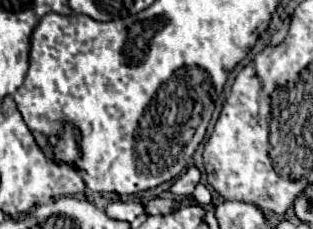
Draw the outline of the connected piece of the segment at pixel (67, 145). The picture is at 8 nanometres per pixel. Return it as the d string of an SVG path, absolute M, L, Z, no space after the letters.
M65 124L65 134L63 134L63 138L59 138L59 144L53 148L53 152L55 152L55 158L65 164L71 164L79 158L77 134L73 132L71 124Z

